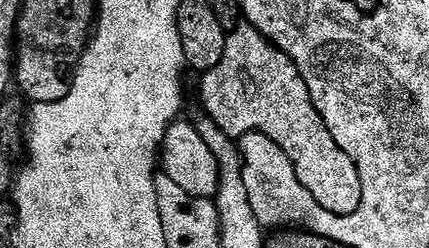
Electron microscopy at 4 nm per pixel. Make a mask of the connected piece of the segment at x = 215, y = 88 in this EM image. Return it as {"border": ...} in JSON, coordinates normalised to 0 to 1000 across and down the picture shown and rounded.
{"border":[[[559,85],[531,129],[517,246],[508,246],[499,278],[473,290],[469,319],[476,319],[466,335],[473,460],[494,480],[517,536],[552,569],[587,532],[618,540],[683,653],[699,734],[709,722],[709,520],[727,520],[732,544],[755,536],[755,552],[737,560],[741,617],[769,617],[769,601],[790,597],[723,391],[704,294],[695,294],[695,262],[576,85]]]}

